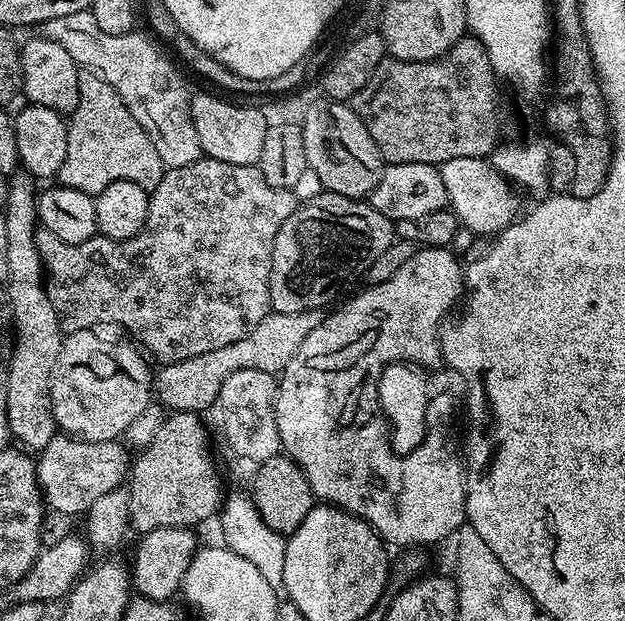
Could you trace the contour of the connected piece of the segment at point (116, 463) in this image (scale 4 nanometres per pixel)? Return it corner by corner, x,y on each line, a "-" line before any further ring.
56,433
42,451
37,452
38,484
45,506
71,517
81,516
104,493
123,486
132,462
132,455
121,442
87,443
73,435

